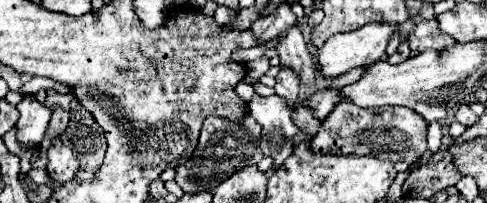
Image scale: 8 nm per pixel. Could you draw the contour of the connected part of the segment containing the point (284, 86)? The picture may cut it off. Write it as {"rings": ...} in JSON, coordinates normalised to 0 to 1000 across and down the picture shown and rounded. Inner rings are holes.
{"rings":[[[575,320],[575,360],[567,369],[563,438],[567,438],[567,468],[575,468],[591,498],[591,517],[604,517],[612,488],[616,389],[608,379],[608,360],[600,360],[600,340],[591,340],[591,320]]]}

